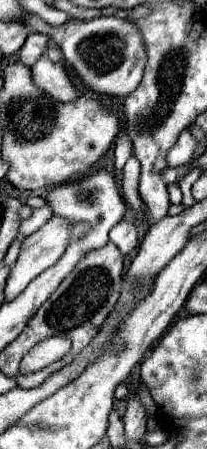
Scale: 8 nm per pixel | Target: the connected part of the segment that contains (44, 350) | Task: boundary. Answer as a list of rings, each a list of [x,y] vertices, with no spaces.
[[[51,337],[39,343],[21,363],[21,373],[29,373],[41,367],[47,367],[53,361],[59,361],[65,353],[69,353],[71,341],[67,337]]]

